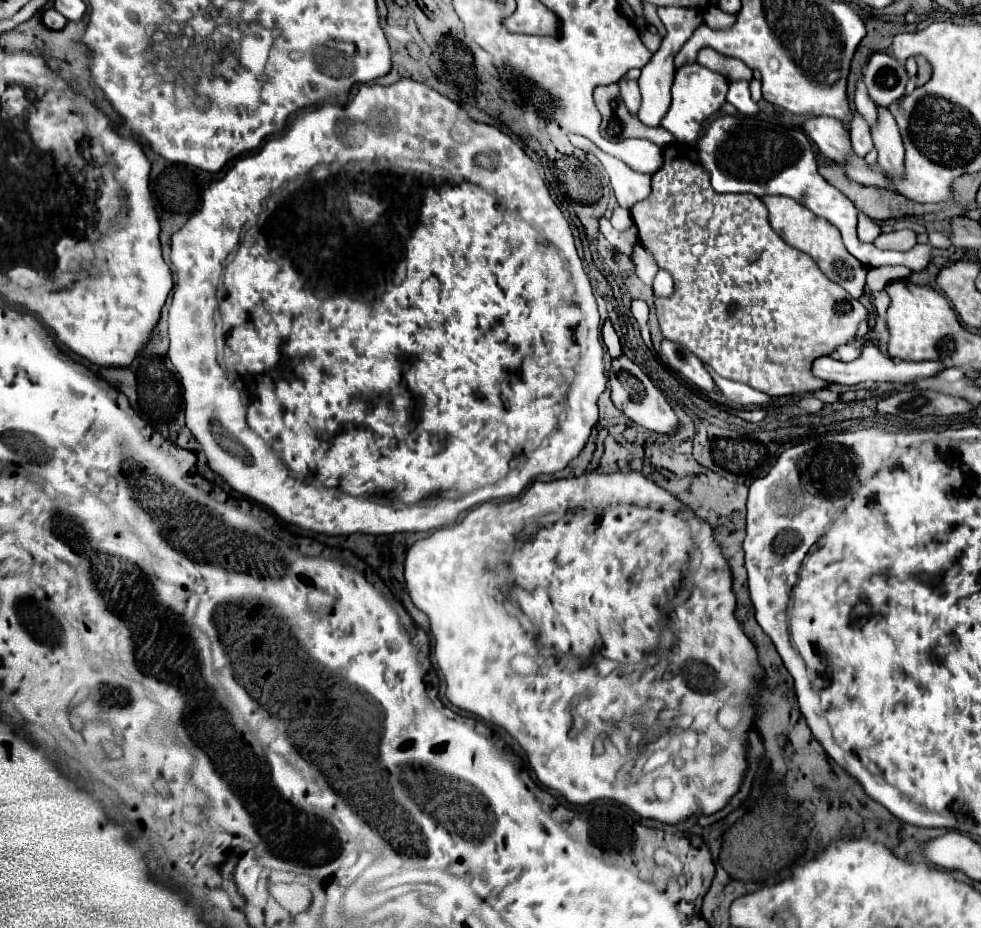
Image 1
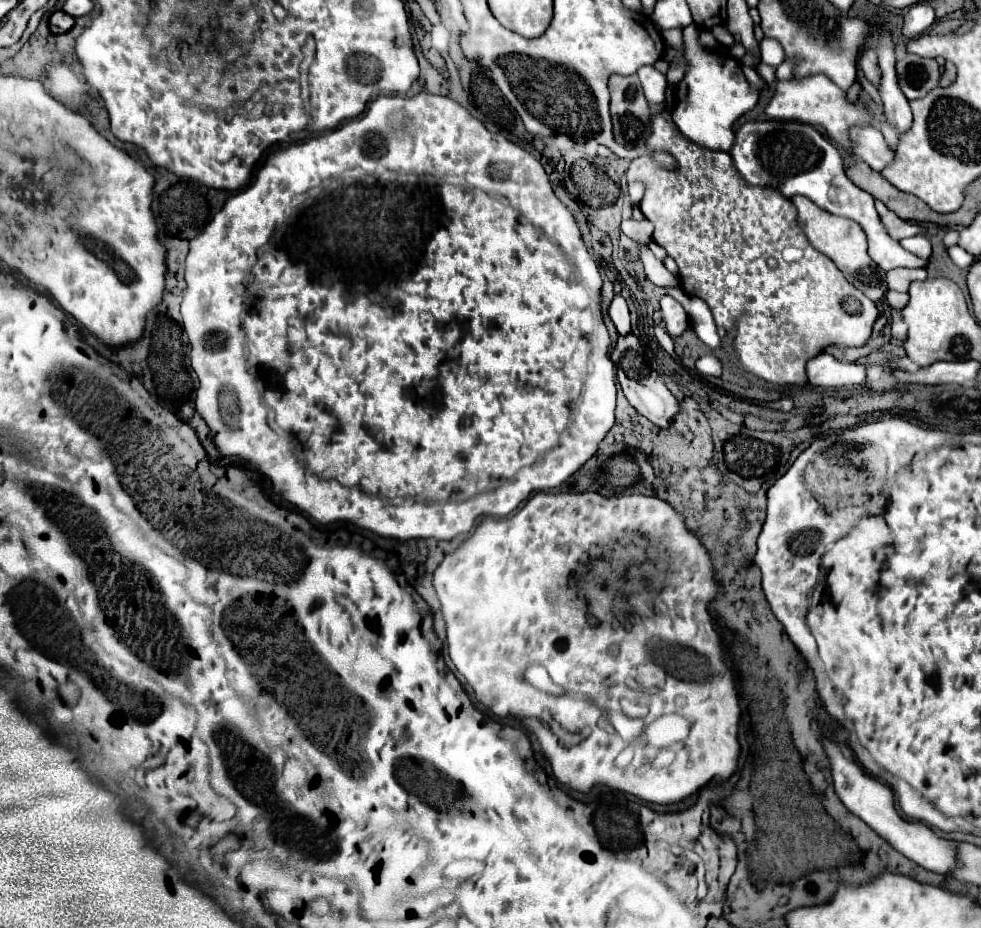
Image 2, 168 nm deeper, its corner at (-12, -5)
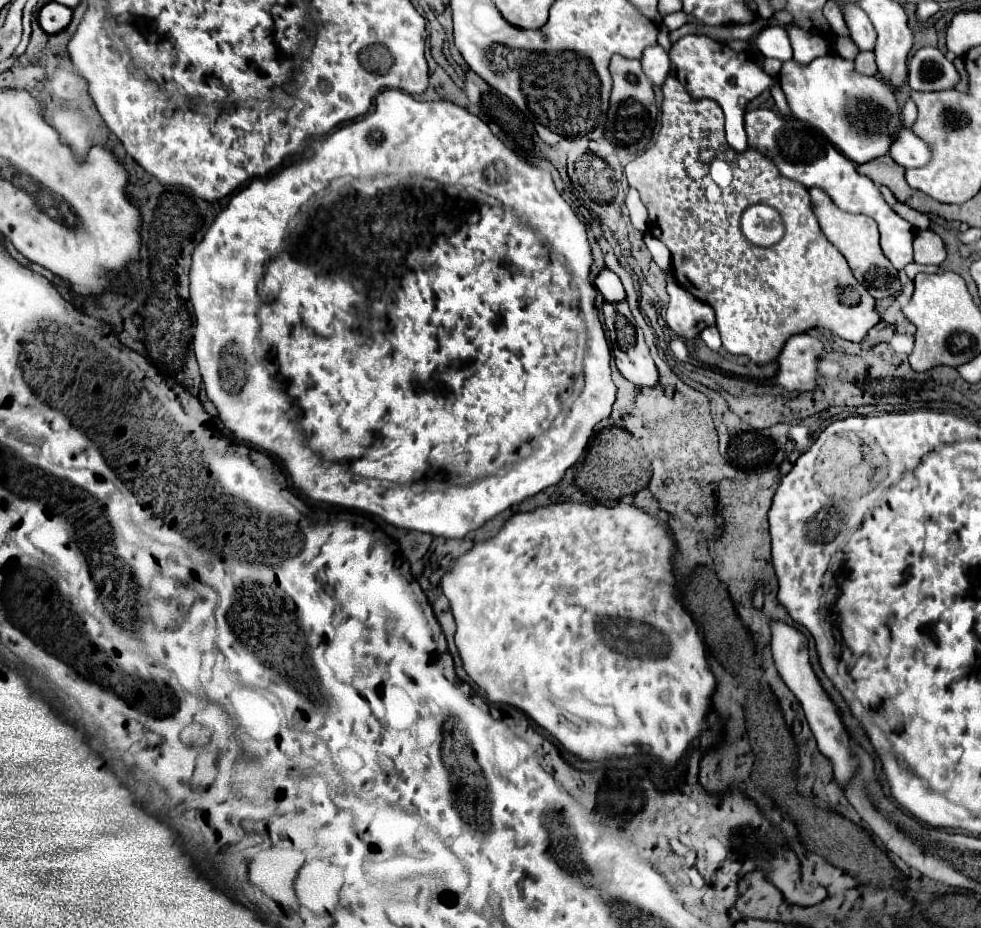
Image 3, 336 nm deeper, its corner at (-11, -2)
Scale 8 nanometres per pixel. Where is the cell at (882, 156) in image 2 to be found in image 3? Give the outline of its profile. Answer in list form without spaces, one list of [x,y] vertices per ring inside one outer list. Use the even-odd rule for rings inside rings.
[[[899,130],[891,142],[889,156],[903,168],[919,168],[929,162],[929,148],[923,140],[917,140],[911,130]]]

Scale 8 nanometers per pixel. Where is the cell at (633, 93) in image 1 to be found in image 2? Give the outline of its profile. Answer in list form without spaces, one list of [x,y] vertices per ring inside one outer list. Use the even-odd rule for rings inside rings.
[[[646,65],[638,69],[638,77],[644,87],[644,95],[650,103],[662,103],[666,91],[666,75],[660,73],[656,67]]]

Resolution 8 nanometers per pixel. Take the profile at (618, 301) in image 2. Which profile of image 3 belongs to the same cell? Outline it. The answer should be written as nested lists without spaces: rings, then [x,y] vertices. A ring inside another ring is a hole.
[[[607,268],[595,278],[595,286],[603,294],[605,302],[609,302],[609,304],[619,304],[619,302],[623,302],[627,298],[621,280]]]

